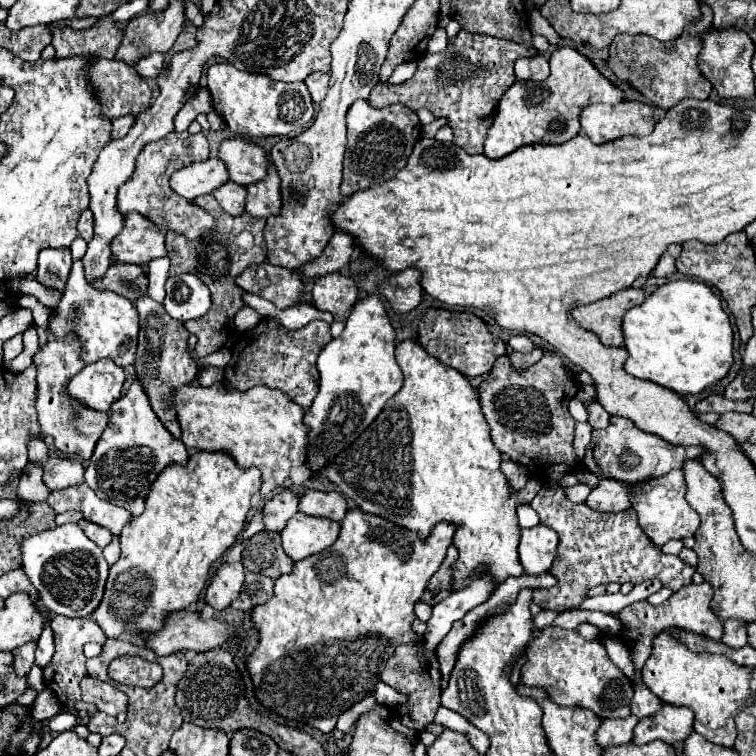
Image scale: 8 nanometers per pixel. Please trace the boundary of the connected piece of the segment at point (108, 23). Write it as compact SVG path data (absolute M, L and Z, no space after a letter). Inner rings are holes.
M102 16L100 26L88 30L54 30L52 44L56 46L56 58L92 54L98 58L114 58L118 44L122 42L122 30L112 22L112 18Z

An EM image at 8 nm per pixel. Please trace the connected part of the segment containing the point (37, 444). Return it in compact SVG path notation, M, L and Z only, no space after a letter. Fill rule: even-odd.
M42 438L30 442L30 448L28 448L28 460L30 460L30 462L36 462L36 464L48 460L48 446L44 444Z

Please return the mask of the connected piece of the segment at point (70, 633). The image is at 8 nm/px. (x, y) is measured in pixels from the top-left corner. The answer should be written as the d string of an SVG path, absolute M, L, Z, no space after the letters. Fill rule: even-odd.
M54 616L52 618L52 630L54 630L54 644L56 644L56 654L50 662L50 666L44 670L44 684L56 692L56 696L60 698L60 702L70 708L76 710L76 704L82 700L80 698L80 680L86 676L86 656L84 656L84 644L88 642L98 642L100 646L104 646L106 642L106 634L102 632L102 628L98 628L98 624L94 624L88 618L66 618L66 616Z

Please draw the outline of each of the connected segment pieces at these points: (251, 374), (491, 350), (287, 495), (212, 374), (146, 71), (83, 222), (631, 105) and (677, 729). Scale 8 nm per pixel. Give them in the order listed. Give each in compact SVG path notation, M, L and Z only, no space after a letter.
M264 318L254 330L240 334L232 350L232 360L226 366L226 378L238 390L248 390L258 384L278 388L302 408L310 408L318 394L316 358L330 340L330 324L324 320L314 320L300 330L286 330L278 320Z
M430 308L424 314L418 326L418 342L422 344L422 348L426 348L428 354L468 378L488 374L494 362L506 354L506 342L502 338L496 338L476 314L450 312L442 308Z
M284 490L276 494L272 500L264 506L264 528L266 530L282 530L286 522L300 510L298 508L300 494L294 490Z
M214 366L202 368L202 376L198 376L200 386L212 386L212 384L216 384L220 380L224 380L224 370L222 368L214 368Z
M150 54L150 56L142 58L140 64L136 64L134 68L144 78L158 78L160 72L164 70L164 54Z
M90 210L82 212L82 216L78 220L78 232L86 242L92 240L92 236L94 236L94 220L92 220L92 212Z
M624 100L622 104L590 104L582 110L580 116L582 132L594 142L604 144L614 138L632 134L644 136L654 130L656 116L654 106L638 102L638 100Z
M664 704L662 712L640 720L634 732L634 744L642 746L652 740L664 740L668 744L684 742L694 732L694 712L682 706Z

